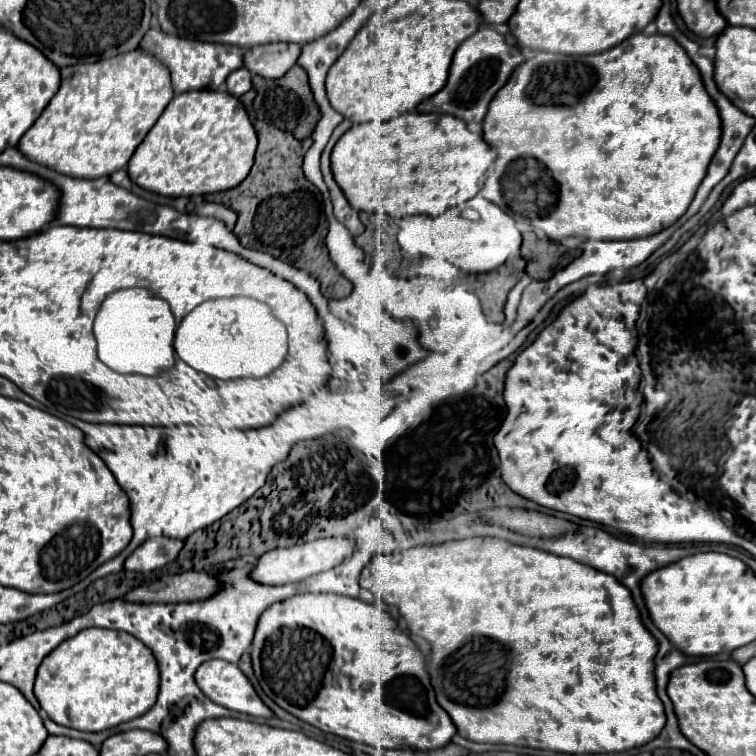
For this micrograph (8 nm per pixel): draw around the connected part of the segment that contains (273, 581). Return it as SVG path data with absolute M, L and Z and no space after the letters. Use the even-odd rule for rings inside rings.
M332 537L332 539L316 539L312 543L302 543L296 547L284 547L284 549L272 549L264 553L252 567L250 579L262 585L286 585L306 579L308 575L316 575L322 571L328 571L330 567L340 565L350 553L354 551L354 543L348 539Z

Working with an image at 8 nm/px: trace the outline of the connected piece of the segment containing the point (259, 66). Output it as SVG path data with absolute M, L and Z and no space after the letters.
M268 43L252 47L244 53L244 67L266 79L282 77L298 59L300 45L296 43Z

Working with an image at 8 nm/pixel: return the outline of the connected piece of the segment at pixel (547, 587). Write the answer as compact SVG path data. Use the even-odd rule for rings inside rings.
M472 537L460 541L448 541L440 545L420 545L404 551L396 551L390 555L376 555L360 573L358 579L362 589L368 589L376 595L382 605L394 605L400 615L406 619L410 631L430 643L430 661L428 673L432 679L432 687L436 691L436 699L440 707L452 717L458 733L470 741L478 743L504 743L532 749L550 749L556 753L620 753L634 747L642 747L652 737L656 737L664 723L664 705L656 695L656 679L654 679L654 655L656 655L656 639L642 625L640 613L632 601L630 591L612 575L604 571L596 571L594 567L584 567L568 557L558 557L552 553L544 553L540 549L522 547L508 543L504 539L492 537Z

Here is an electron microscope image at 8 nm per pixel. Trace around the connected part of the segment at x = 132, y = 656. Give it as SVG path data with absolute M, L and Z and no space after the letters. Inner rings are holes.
M84 629L44 657L34 695L54 723L78 731L104 731L144 715L156 703L158 685L158 665L144 643L122 631Z

